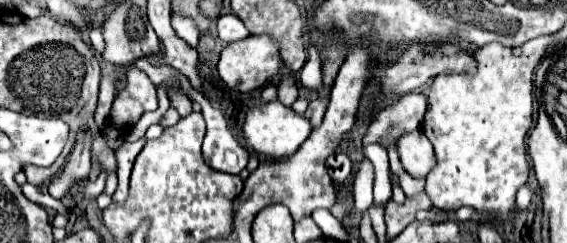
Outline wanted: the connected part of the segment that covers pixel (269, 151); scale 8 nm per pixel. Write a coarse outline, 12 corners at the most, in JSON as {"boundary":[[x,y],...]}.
{"boundary":[[278,100],[250,108],[242,130],[256,154],[292,156],[310,136]]}

